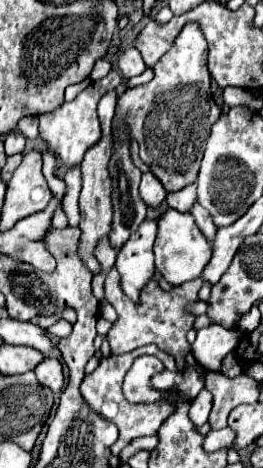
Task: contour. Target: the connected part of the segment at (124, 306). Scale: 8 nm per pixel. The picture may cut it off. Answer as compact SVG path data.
M115 268L109 272L107 280L105 280L105 300L115 308L117 312L117 322L111 326L111 330L107 332L107 340L111 346L113 354L123 354L123 352L131 352L139 346L145 344L155 344L159 350L167 352L169 356L175 358L177 368L183 372L187 368L187 354L191 352L191 344L187 342L185 334L189 328L193 328L195 322L195 314L189 314L187 308L193 306L195 302L199 302L199 290L203 286L201 278L195 278L191 282L185 282L181 286L177 286L171 292L165 292L159 288L159 284L155 280L151 280L143 292L141 292L141 304L133 304L125 292L119 286L119 274L115 272Z

